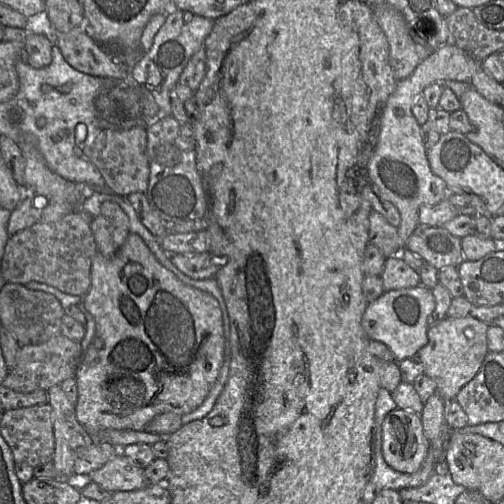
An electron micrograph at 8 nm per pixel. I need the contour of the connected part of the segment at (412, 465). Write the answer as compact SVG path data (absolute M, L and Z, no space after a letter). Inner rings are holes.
M396 408L385 415L382 454L392 469L405 474L417 472L429 448L419 414Z

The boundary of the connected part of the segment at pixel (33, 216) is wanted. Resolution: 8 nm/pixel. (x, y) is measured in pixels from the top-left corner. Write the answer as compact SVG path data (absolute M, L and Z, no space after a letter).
M24 191L22 200L10 213L7 224L8 235L11 236L39 222L47 203L46 197L35 194L33 191Z

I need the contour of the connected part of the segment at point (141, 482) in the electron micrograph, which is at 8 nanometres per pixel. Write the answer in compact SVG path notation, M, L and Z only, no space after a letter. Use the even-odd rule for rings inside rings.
M120 452L101 468L91 472L89 477L110 493L138 490L150 484L144 470L136 467Z

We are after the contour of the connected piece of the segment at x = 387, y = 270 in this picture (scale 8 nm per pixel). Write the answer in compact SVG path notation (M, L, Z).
M400 255L387 257L382 274L384 292L419 286L419 272L411 268Z

